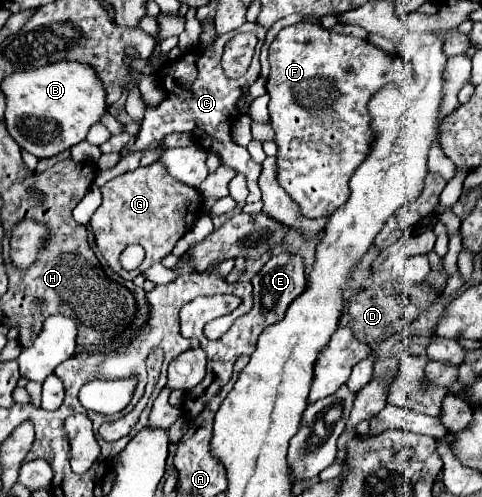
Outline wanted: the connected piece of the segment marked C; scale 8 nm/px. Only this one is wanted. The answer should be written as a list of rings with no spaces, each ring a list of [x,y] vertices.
[[[245,23],[242,30],[232,31],[229,35],[217,37],[213,49],[207,51],[207,53],[199,53],[199,55],[197,53],[185,53],[177,61],[167,61],[163,65],[159,75],[163,77],[167,99],[157,109],[145,111],[145,119],[141,121],[141,129],[139,129],[135,147],[141,151],[151,141],[159,141],[173,131],[191,133],[199,147],[203,147],[205,151],[213,151],[225,165],[233,167],[237,173],[243,173],[247,177],[249,195],[247,195],[245,201],[255,203],[255,201],[261,201],[261,191],[259,191],[259,185],[257,185],[257,179],[261,175],[261,165],[251,159],[251,155],[247,153],[245,147],[239,147],[231,141],[231,125],[239,117],[237,101],[253,85],[253,79],[259,77],[259,69],[247,69],[247,73],[243,77],[229,79],[229,77],[225,77],[225,73],[221,69],[221,55],[223,55],[225,43],[236,33],[251,32],[257,35],[257,39],[265,39],[267,29],[263,29],[257,23]]]

